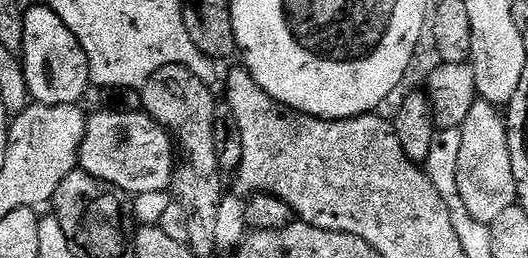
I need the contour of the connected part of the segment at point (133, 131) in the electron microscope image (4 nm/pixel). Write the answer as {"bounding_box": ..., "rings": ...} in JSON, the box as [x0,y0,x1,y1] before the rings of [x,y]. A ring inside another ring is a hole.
{"bounding_box":[78,111,177,197],"rings":[[[102,111],[88,119],[78,167],[93,178],[101,178],[125,190],[132,197],[168,191],[177,175],[177,144],[171,133],[144,111]]]}

